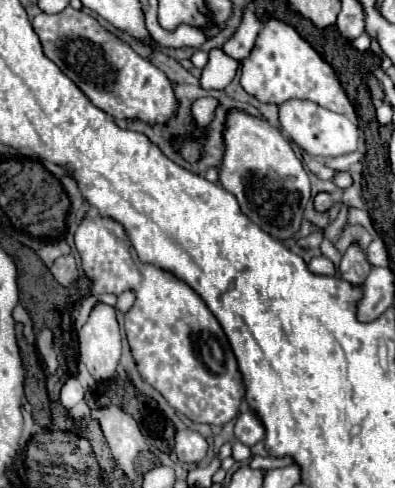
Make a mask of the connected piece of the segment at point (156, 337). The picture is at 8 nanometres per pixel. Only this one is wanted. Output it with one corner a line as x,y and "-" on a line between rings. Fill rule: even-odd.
87,216
75,230
75,250
91,282
91,294
135,292
135,304
125,316
125,332
141,378
191,422
223,426
233,420
243,402
241,374
223,328
199,294
175,274
143,264
125,228
109,216

